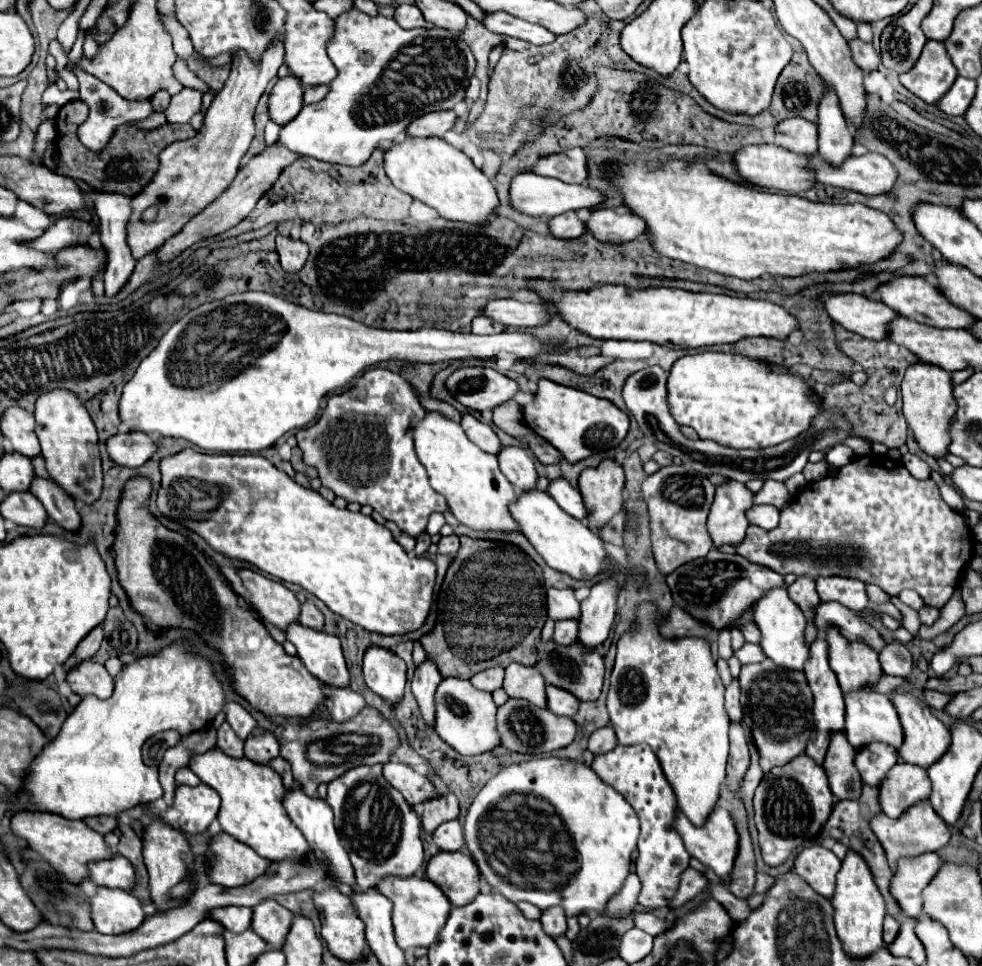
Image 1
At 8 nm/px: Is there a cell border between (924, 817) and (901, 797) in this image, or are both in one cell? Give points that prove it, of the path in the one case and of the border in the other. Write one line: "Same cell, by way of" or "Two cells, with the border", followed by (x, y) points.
Two cells, with the border (882, 812), (892, 819), (897, 819), (912, 805), (930, 800)

